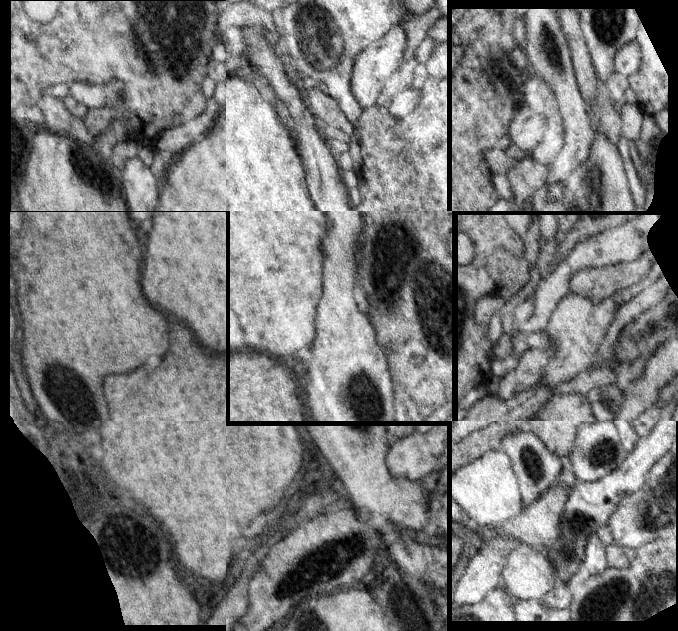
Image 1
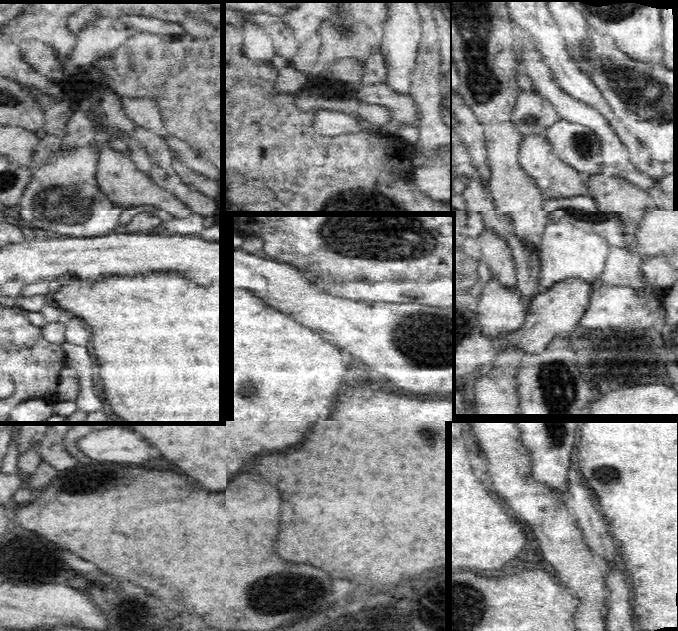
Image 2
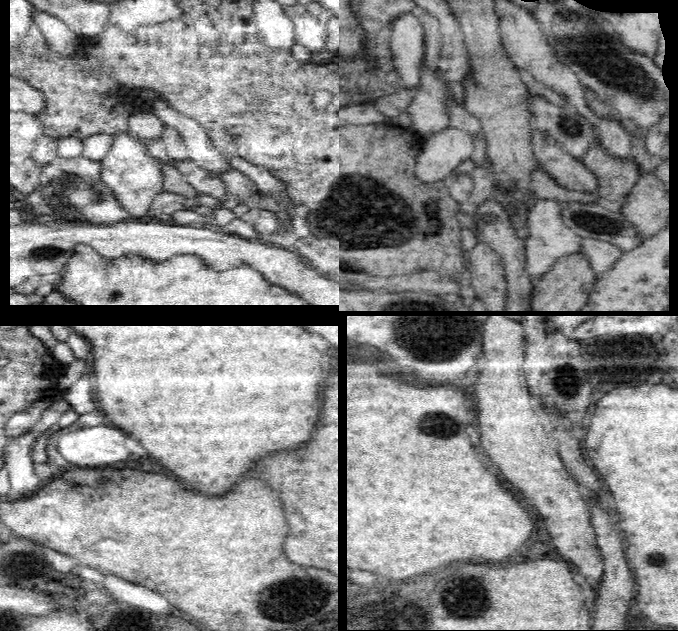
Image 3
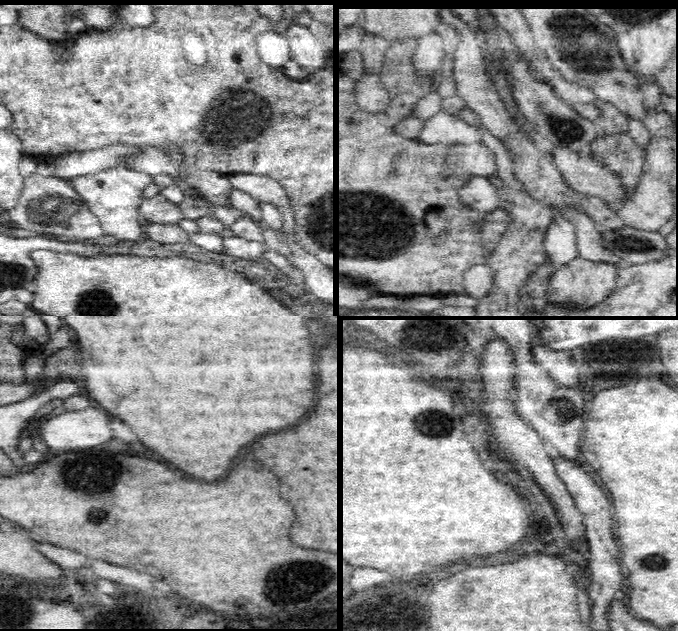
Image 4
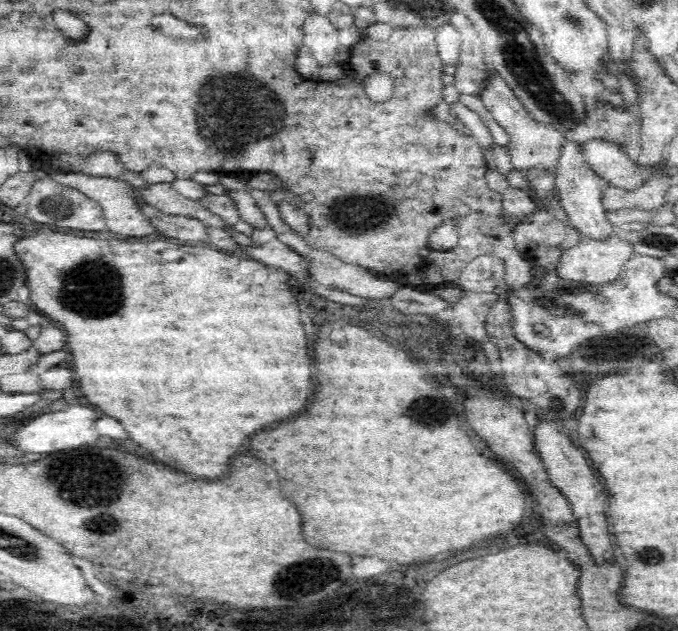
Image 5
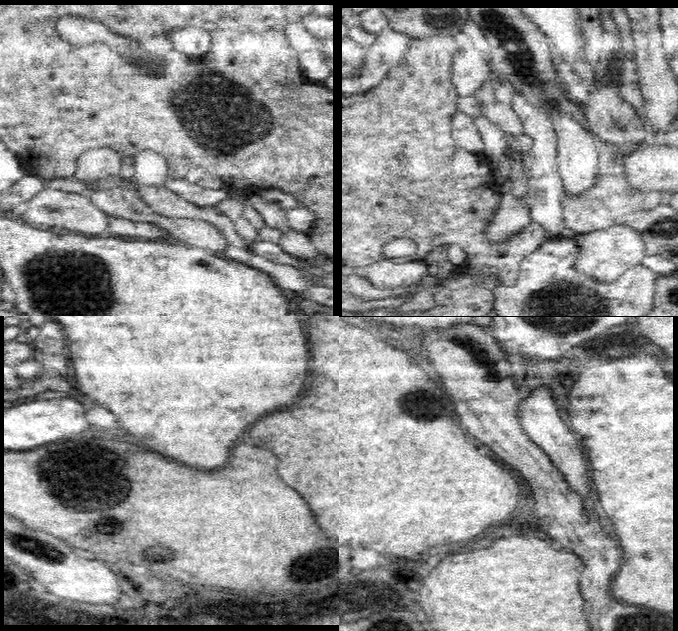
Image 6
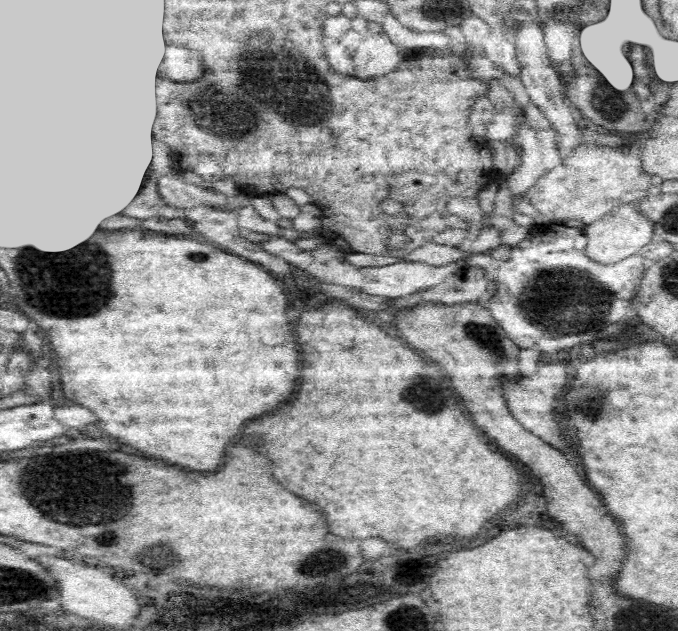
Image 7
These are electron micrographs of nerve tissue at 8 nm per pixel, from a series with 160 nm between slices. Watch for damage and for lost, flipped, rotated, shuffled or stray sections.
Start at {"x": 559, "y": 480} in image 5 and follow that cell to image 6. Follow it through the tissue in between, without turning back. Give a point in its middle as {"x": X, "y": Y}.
{"x": 538, "y": 415}

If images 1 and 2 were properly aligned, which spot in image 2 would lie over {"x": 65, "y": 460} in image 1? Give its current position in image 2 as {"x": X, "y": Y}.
{"x": 342, "y": 630}

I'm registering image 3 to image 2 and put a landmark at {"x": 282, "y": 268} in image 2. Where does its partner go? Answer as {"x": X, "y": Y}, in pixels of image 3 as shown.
{"x": 285, "y": 251}

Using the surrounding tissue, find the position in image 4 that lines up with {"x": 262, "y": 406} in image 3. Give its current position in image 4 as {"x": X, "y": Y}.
{"x": 260, "y": 394}

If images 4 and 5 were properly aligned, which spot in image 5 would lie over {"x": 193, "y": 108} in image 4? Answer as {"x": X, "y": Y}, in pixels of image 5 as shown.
{"x": 199, "y": 104}

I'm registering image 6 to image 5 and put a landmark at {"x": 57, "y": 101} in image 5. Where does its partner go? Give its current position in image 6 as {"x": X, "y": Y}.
{"x": 51, "y": 105}

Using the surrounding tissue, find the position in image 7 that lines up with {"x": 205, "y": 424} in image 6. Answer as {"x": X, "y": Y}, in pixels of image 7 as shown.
{"x": 201, "y": 431}

